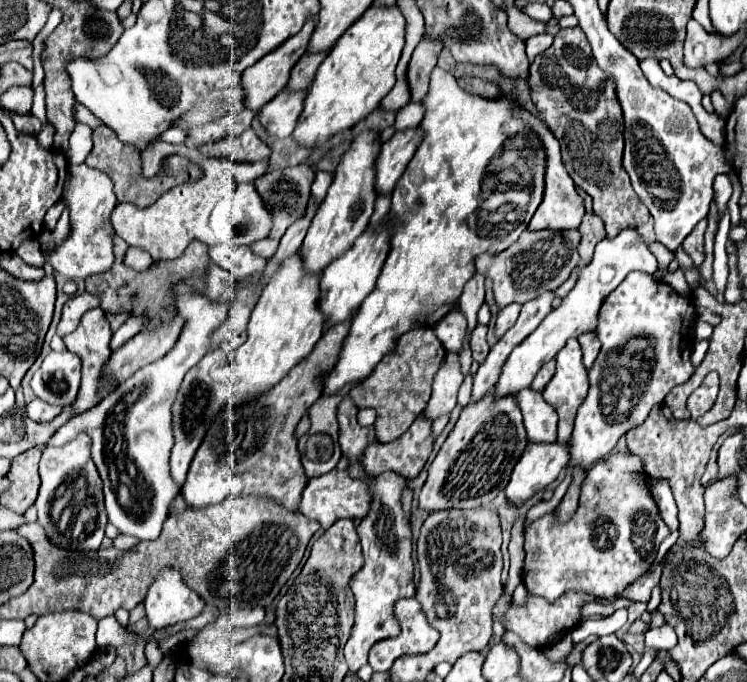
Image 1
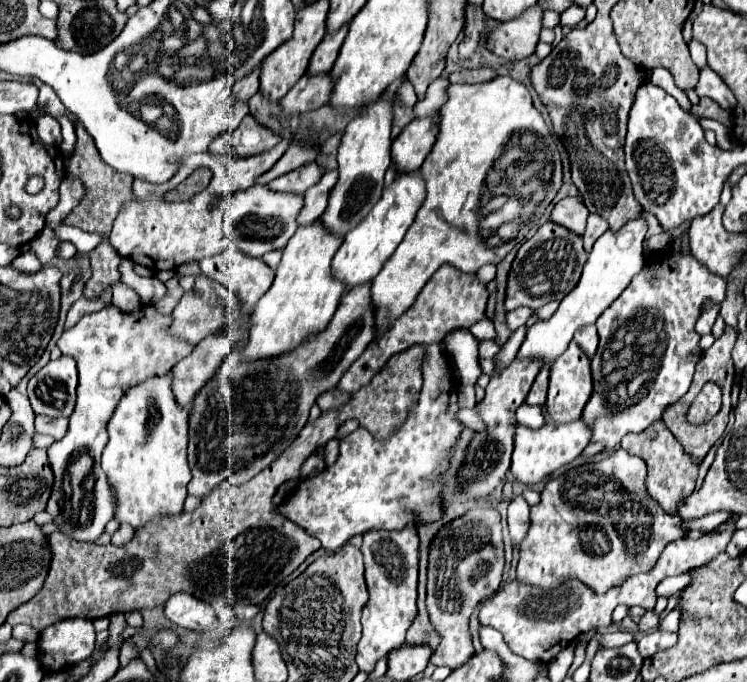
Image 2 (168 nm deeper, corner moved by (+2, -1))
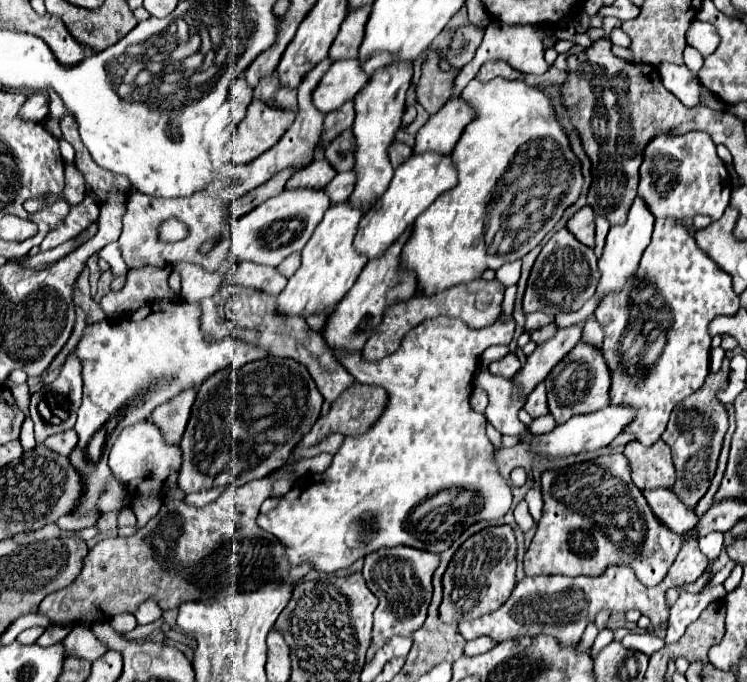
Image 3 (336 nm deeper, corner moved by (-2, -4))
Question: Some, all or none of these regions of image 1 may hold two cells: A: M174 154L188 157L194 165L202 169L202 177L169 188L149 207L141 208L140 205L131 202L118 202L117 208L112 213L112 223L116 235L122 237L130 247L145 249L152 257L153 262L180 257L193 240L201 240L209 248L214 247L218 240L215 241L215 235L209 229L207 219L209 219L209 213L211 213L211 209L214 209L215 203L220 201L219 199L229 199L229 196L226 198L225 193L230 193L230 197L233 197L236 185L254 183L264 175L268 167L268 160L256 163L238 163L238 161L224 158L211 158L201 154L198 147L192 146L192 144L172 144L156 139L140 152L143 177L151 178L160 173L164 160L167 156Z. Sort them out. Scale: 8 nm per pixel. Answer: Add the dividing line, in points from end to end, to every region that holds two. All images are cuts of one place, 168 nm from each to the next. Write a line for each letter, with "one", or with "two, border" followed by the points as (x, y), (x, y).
A: one

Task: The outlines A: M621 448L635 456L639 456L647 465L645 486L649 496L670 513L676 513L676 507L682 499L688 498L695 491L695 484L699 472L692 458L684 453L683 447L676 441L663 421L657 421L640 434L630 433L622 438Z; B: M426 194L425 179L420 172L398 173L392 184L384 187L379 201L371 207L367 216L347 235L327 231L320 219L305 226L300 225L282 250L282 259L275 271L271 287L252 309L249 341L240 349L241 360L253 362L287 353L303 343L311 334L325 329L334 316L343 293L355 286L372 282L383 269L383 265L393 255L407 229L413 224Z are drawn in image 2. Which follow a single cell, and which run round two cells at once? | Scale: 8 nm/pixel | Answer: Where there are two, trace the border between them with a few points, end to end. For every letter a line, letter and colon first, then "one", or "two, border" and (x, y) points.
A: one
B: two, border (345, 235), (330, 261), (330, 267), (346, 289)

